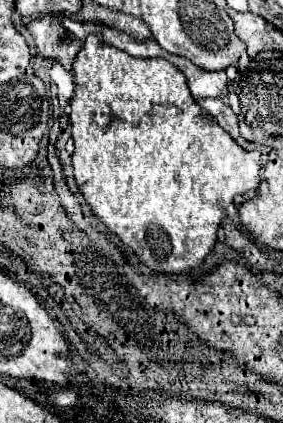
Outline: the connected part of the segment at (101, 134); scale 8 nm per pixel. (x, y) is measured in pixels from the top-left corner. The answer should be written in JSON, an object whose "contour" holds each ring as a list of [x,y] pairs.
{"contour":[[[89,34],[83,42],[83,48],[75,56],[73,74],[75,74],[75,94],[69,102],[71,104],[69,120],[73,126],[73,140],[75,140],[73,168],[75,168],[75,176],[79,176],[79,192],[91,206],[91,212],[107,226],[109,232],[115,232],[115,236],[119,236],[127,246],[131,246],[133,252],[137,254],[137,258],[147,268],[159,270],[163,274],[181,274],[185,270],[199,268],[203,264],[205,256],[213,250],[213,246],[217,242],[217,230],[219,230],[221,220],[227,216],[227,206],[233,204],[233,198],[237,194],[255,192],[259,188],[259,184],[261,184],[259,156],[261,154],[257,150],[253,150],[253,152],[243,150],[225,130],[221,130],[221,126],[217,126],[217,122],[213,122],[213,118],[209,118],[209,114],[205,114],[205,110],[201,110],[197,106],[197,102],[191,98],[191,92],[187,88],[183,72],[177,70],[173,64],[169,64],[163,58],[151,58],[151,60],[133,58],[133,56],[101,42],[97,36]]]}

